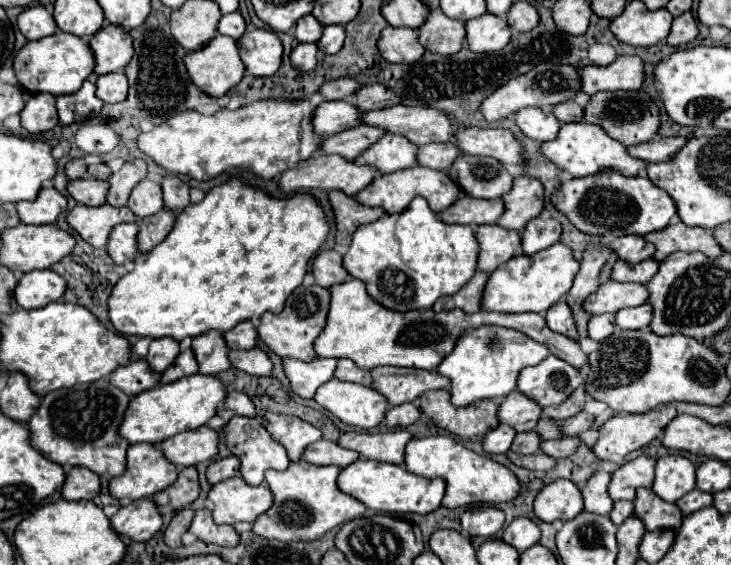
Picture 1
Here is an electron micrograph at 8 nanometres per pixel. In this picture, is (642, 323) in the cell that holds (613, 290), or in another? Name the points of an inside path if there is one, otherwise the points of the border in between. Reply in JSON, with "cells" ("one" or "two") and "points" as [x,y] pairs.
{"cells":"two","points":[[615,314],[618,311],[620,311],[620,309],[639,307],[640,305],[644,305],[644,303],[649,302]]}

